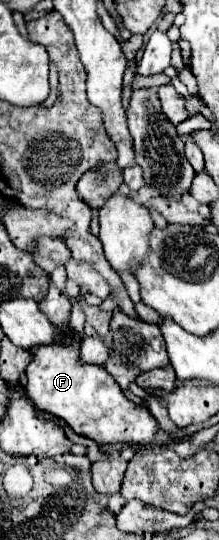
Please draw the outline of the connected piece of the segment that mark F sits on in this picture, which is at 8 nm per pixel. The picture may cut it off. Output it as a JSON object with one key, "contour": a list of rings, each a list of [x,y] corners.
{"contour":[[[67,334],[61,336],[53,348],[37,348],[37,352],[31,352],[33,362],[27,368],[25,386],[29,400],[39,410],[63,420],[75,434],[95,440],[97,444],[149,444],[159,430],[153,414],[129,402],[103,366],[81,364],[77,360],[77,348],[79,344],[73,344],[73,334]]]}

